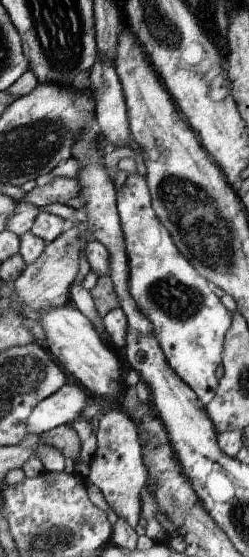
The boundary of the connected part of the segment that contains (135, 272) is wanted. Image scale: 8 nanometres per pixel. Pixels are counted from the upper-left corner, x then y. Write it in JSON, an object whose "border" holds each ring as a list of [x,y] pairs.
{"border":[[[143,171],[127,175],[126,183],[118,192],[118,210],[130,258],[132,297],[152,322],[156,339],[171,368],[195,390],[195,395],[205,405],[214,397],[219,384],[216,367],[221,363],[224,335],[230,327],[233,311],[222,304],[214,294],[214,285],[183,256],[167,227],[159,220]]]}

